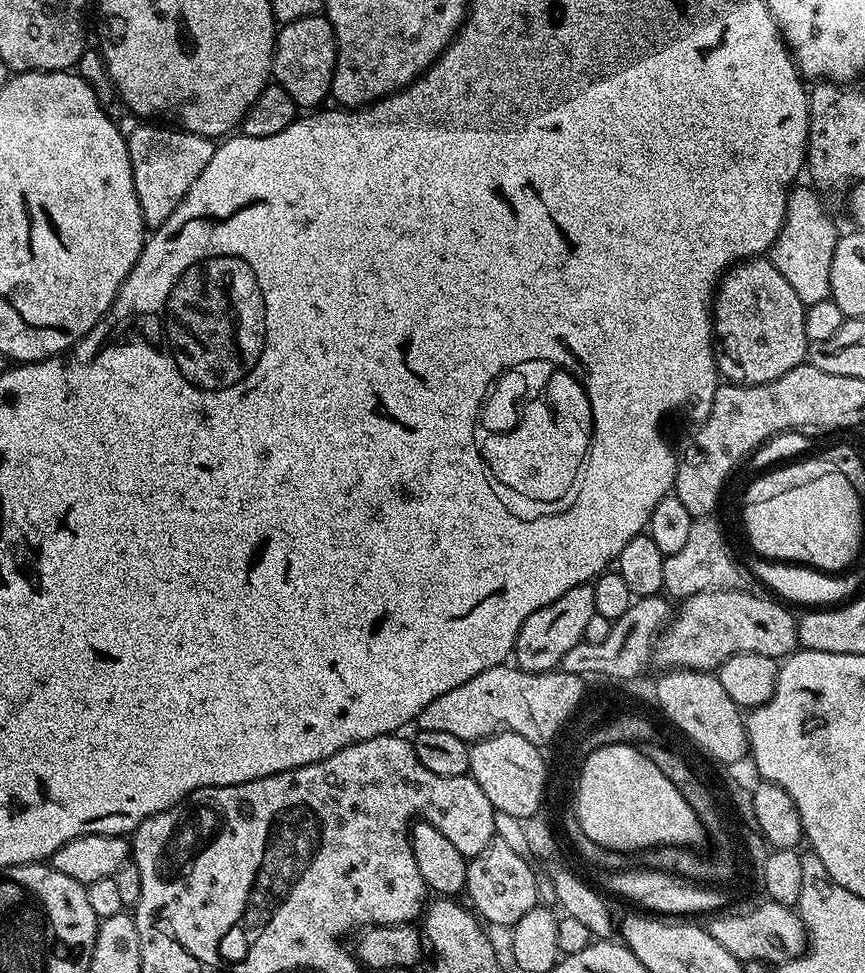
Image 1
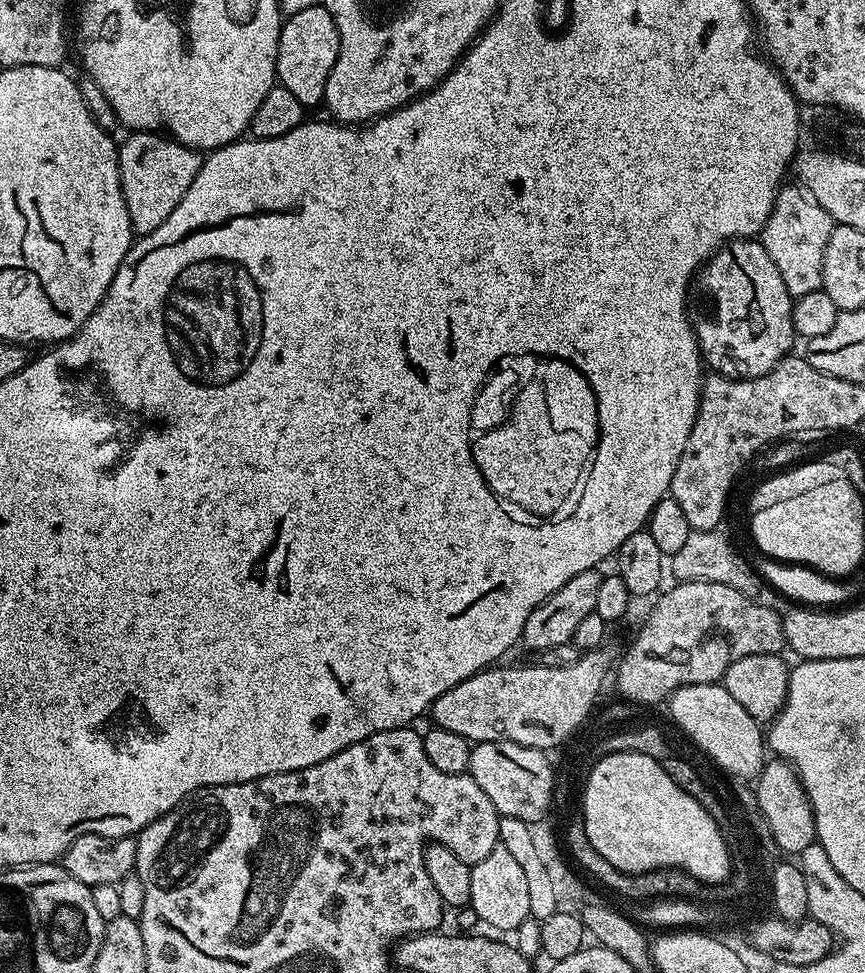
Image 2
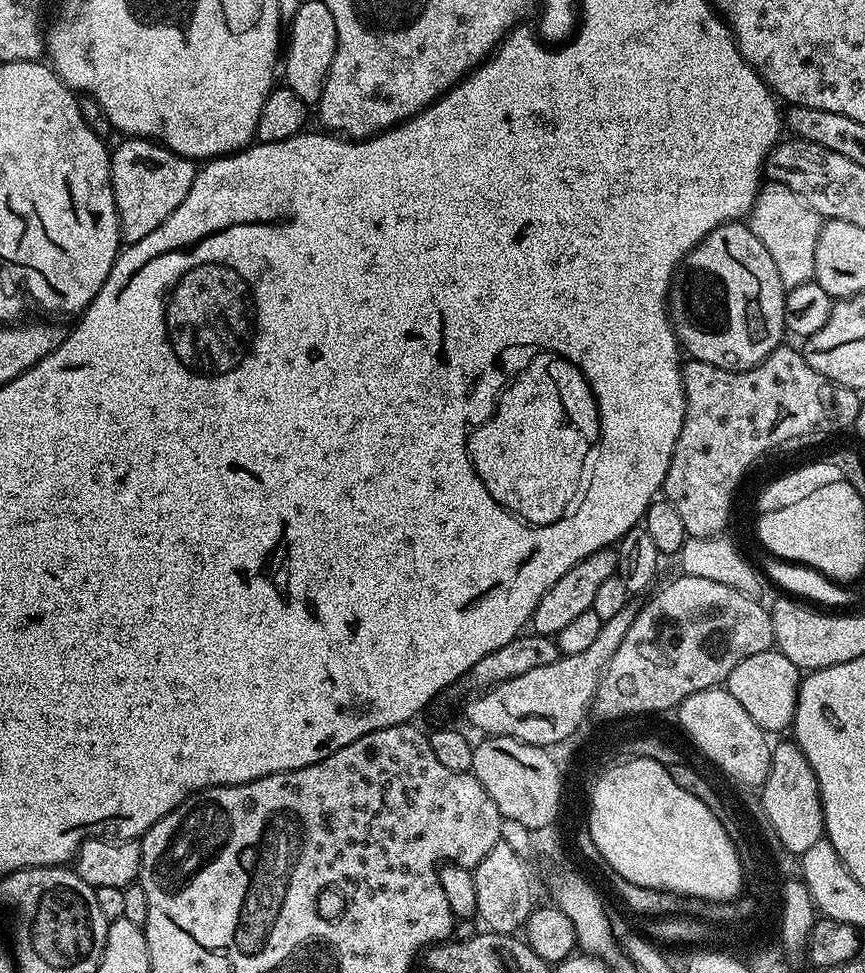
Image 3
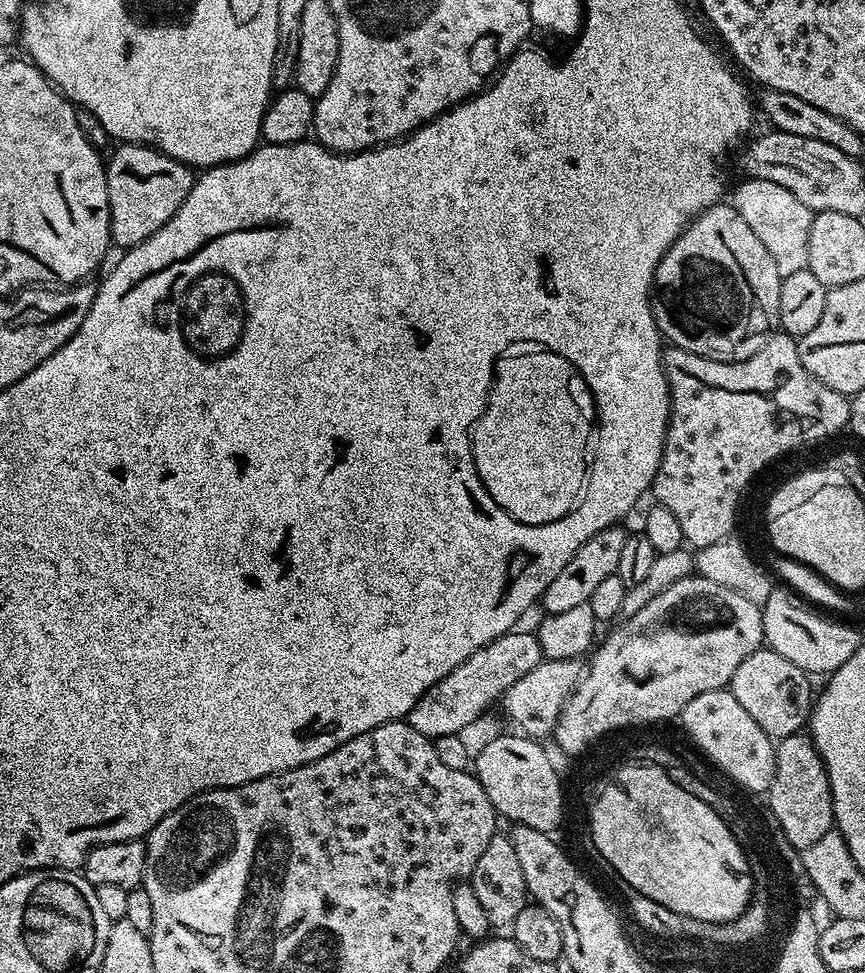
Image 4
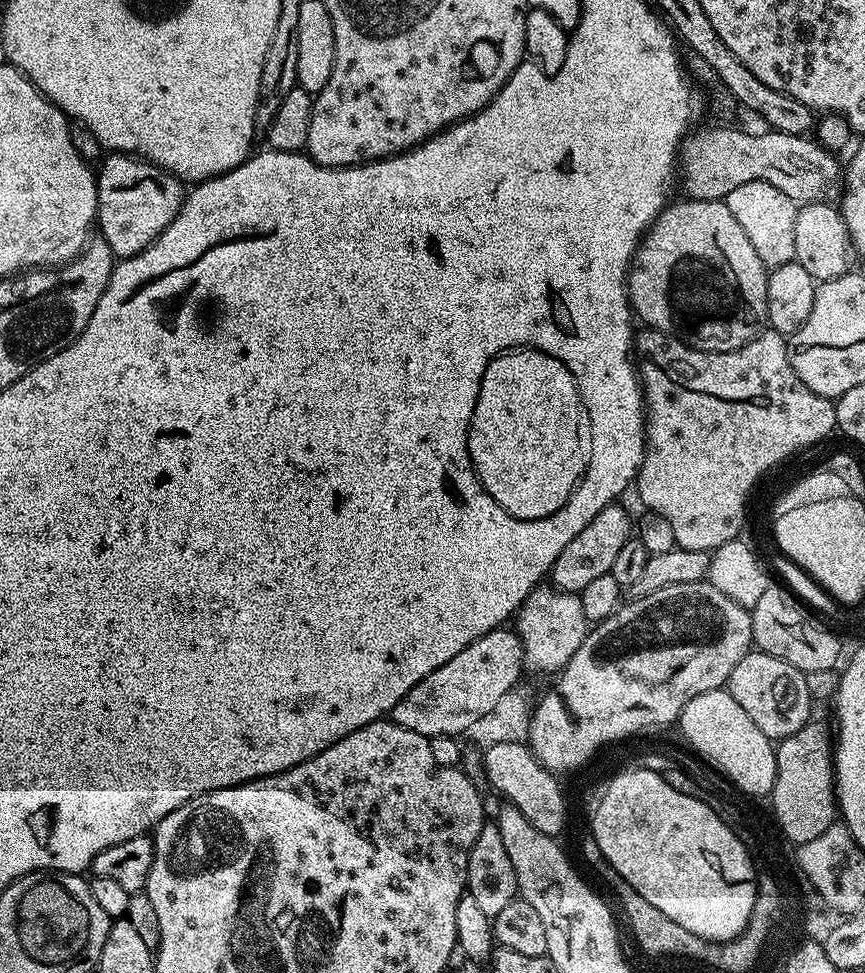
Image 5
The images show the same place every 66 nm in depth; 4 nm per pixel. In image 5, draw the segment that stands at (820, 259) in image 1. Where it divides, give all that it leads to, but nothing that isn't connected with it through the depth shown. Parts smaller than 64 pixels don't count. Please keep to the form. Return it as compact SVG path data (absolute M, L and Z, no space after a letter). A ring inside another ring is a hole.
M761 180L745 182L735 190L730 190L726 202L730 206L730 214L738 218L738 223L742 225L746 238L750 238L750 243L754 245L758 258L762 258L762 262L769 269L795 261L794 224L798 205L785 194L783 187L770 186L770 182Z

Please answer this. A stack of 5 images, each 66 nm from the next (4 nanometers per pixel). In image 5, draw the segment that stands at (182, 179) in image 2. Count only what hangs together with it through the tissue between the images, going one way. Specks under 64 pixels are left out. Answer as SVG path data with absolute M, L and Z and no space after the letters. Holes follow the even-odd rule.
M114 152L105 157L104 169L99 169L96 177L98 232L110 246L113 257L137 256L139 252L145 252L163 234L170 222L174 222L180 207L184 205L186 188L176 175L159 168L151 160L122 152Z

